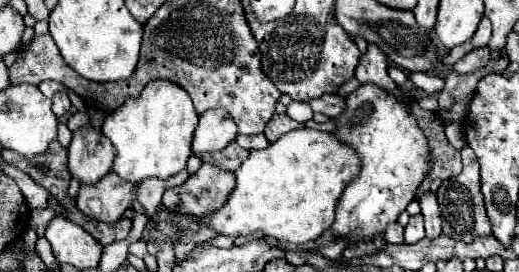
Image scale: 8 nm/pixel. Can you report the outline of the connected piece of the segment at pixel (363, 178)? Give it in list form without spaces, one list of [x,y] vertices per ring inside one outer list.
[[[361,85],[345,99],[345,109],[339,117],[333,117],[333,135],[357,151],[361,161],[359,175],[347,183],[339,203],[337,215],[331,225],[335,237],[345,239],[347,247],[361,241],[369,241],[383,233],[389,223],[397,217],[415,197],[415,187],[423,181],[423,175],[431,169],[431,159],[427,159],[427,139],[419,131],[413,115],[407,111],[409,97],[403,99],[387,95],[377,85]]]

